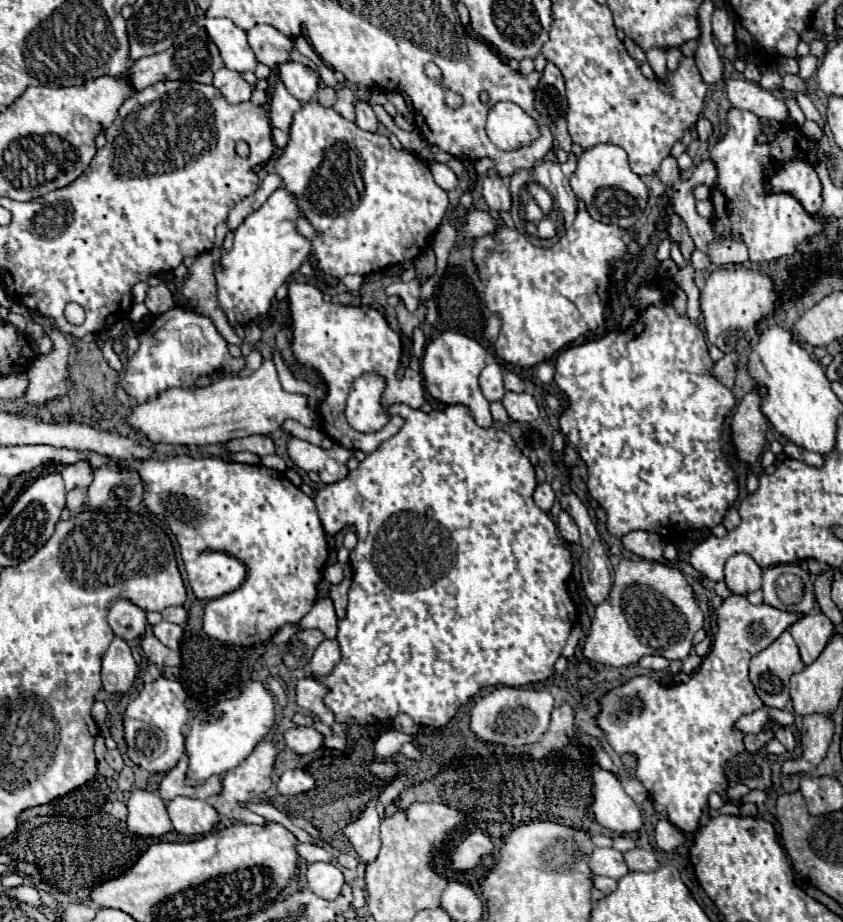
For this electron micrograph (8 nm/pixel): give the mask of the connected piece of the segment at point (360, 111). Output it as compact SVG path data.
M357 103L357 125L365 131L377 131L379 121L369 103Z

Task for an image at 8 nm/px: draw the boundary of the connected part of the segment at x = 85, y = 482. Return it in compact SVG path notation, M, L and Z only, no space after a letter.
M87 459L77 461L73 465L67 465L61 473L63 481L65 481L65 489L71 491L71 489L77 489L77 487L81 487L81 489L89 487L91 481L93 481L93 473L95 473L95 469L89 465Z

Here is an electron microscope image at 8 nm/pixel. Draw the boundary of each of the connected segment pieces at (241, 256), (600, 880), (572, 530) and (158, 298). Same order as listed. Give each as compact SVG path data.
M279 187L255 213L251 213L235 231L235 241L233 241L233 249L231 251L221 251L221 265L215 267L215 277L217 277L217 299L219 305L223 307L223 311L229 317L231 325L245 325L251 319L255 319L257 315L265 315L271 307L271 301L275 297L275 291L287 281L287 277L291 273L295 273L301 263L307 259L307 255L311 253L311 241L305 239L297 227L295 227L295 219L303 217L297 199L293 193L289 193L285 187Z
M595 877L595 887L599 891L603 891L605 895L609 895L609 893L613 893L617 889L617 881L611 879L611 877Z
M565 511L559 513L559 517L557 517L557 527L559 527L561 537L563 537L567 543L579 543L579 529L577 529L575 521L573 521Z
M157 285L157 287L151 287L149 293L147 293L147 299L145 299L145 305L147 309L153 313L153 315L161 315L169 309L175 307L175 301L169 293L169 289L165 285Z

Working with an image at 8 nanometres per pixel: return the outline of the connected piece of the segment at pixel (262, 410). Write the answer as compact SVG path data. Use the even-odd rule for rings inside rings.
M265 359L261 363L261 367L249 377L223 375L219 381L215 381L215 383L203 387L203 389L171 389L171 391L165 391L161 397L133 407L127 421L135 429L143 431L147 435L147 439L151 439L153 443L163 441L163 443L173 443L173 445L211 445L211 443L225 443L229 439L249 437L253 433L269 435L271 431L277 431L283 425L285 419L295 419L295 421L303 423L305 427L315 427L317 425L317 415L315 415L315 411L309 409L307 395L283 391L273 359Z

